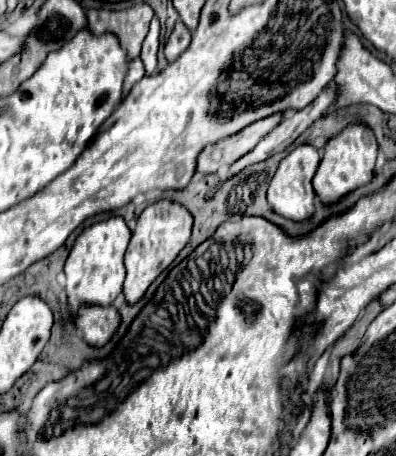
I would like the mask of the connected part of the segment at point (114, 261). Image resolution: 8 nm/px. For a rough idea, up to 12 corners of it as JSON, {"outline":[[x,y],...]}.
{"outline":[[122,216],[78,234],[64,266],[72,318],[122,292]]}

